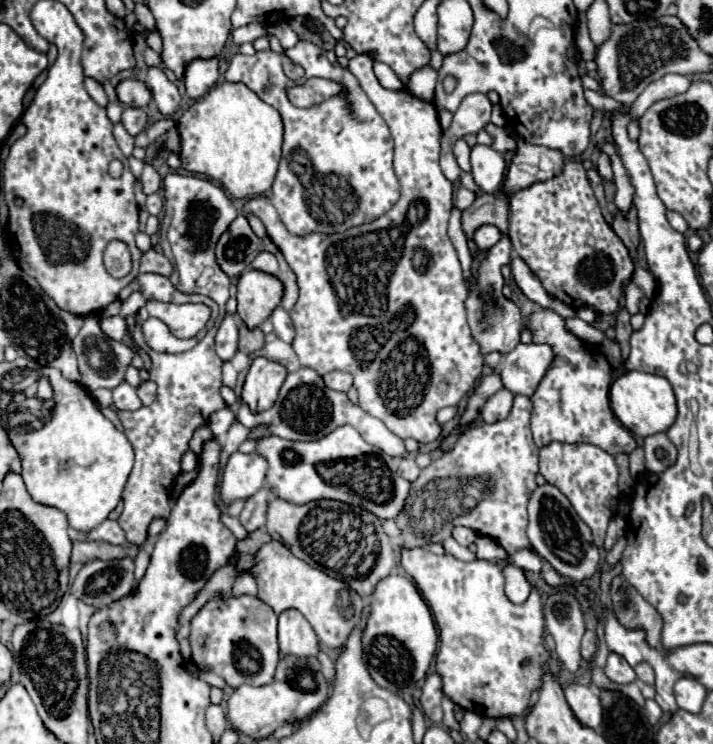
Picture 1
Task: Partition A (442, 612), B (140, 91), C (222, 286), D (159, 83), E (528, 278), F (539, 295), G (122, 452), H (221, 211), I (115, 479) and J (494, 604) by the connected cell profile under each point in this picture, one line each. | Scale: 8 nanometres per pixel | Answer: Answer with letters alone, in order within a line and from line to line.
A J
B
C H
D
E F
G I

